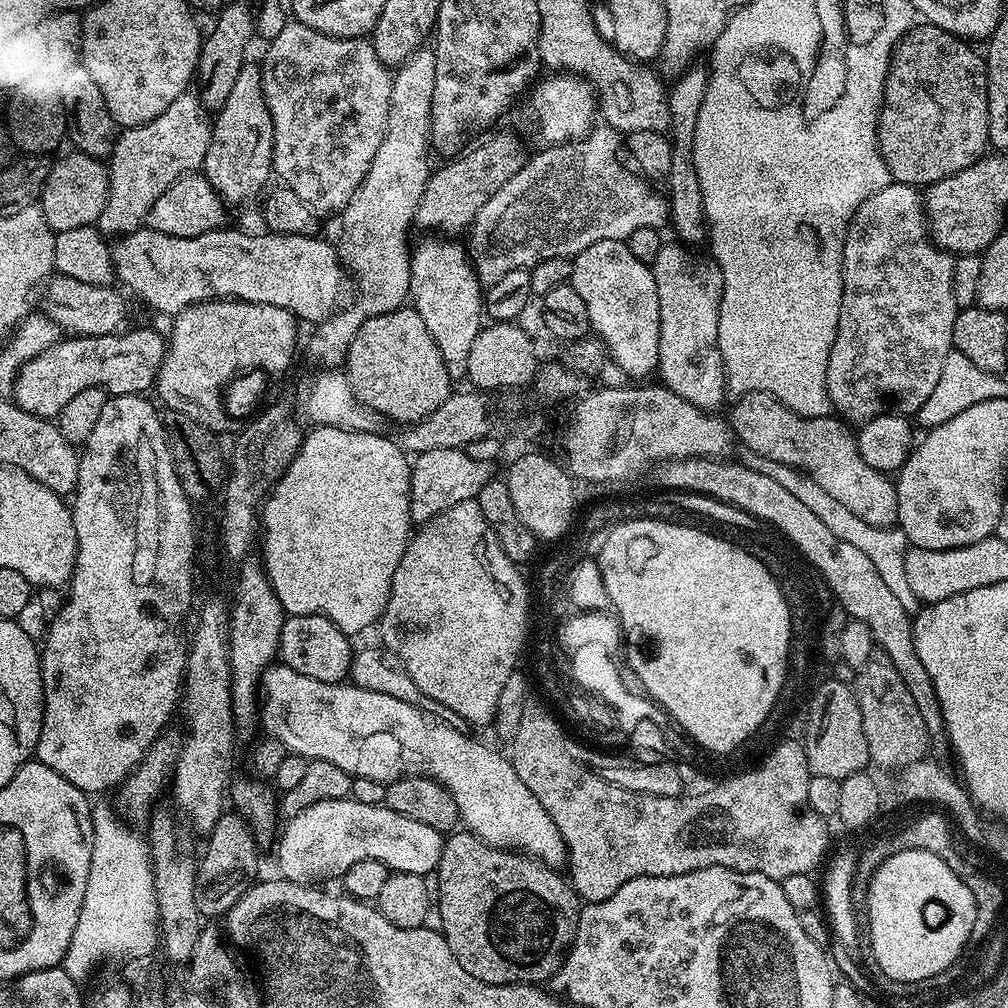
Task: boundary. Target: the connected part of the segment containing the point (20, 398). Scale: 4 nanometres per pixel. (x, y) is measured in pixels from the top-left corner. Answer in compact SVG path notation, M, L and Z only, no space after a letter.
M136 328L133 332L123 332L110 336L73 335L68 338L72 340L61 338L56 344L32 356L15 373L15 384L11 390L14 403L35 416L55 418L62 406L66 406L66 402L74 398L74 394L82 394L82 390L87 388L101 387L109 396L138 396L147 393L147 388L149 391L155 385L156 375L160 373L160 363L164 360L166 351L165 337L160 337L152 328Z

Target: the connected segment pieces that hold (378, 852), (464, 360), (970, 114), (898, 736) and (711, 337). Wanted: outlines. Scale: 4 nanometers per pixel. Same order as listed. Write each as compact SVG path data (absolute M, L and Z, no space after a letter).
M351 798L342 800L319 800L303 808L301 812L295 813L291 817L292 820L284 828L284 833L280 836L280 845L276 848L276 860L280 863L279 875L283 879L294 882L295 884L307 884L309 886L315 885L317 882L324 882L320 880L332 880L343 877L346 870L350 870L350 866L354 866L354 862L362 860L377 860L385 864L391 871L394 872L409 872L410 874L418 874L419 876L427 877L429 874L435 873L436 863L440 860L440 855L444 849L445 837L442 832L432 826L428 826L425 822L415 821L414 818L404 817L402 814L395 813L394 810L385 807L384 804L367 804L366 802L358 802Z
M440 234L425 236L428 237L410 252L410 304L426 322L449 377L463 381L468 374L470 346L474 346L474 338L478 338L482 327L482 285L463 243L455 244L455 239Z
M924 22L921 25L921 28L919 26L909 28L901 36L896 47L892 49L892 63L888 65L888 77L884 83L884 99L880 106L880 120L876 123L876 147L880 149L893 181L897 184L911 184L913 186L927 186L946 178L950 174L958 174L958 170L966 170L966 166L970 166L985 155L986 149L989 147L985 57L980 52L976 53L972 49L975 47L971 43L965 42L961 37L937 28L934 24Z
M873 654L855 673L854 691L858 710L862 710L862 734L866 756L880 768L901 770L912 762L929 755L930 737L922 722L913 695L906 688L902 677L894 668L894 662L885 654Z
M663 243L650 266L659 300L659 354L657 371L661 383L703 412L715 413L726 398L727 369L718 346L718 318L724 275L715 259L696 256L687 245Z

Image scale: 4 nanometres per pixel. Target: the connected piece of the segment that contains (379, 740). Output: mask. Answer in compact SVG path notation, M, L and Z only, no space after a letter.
M284 668L273 671L272 692L263 693L262 716L264 712L264 732L280 739L289 753L306 756L309 760L326 760L334 762L341 770L352 777L361 776L381 782L393 782L403 777L423 776L436 780L453 796L457 814L463 827L479 836L481 840L495 848L515 850L521 854L535 856L549 868L559 869L566 860L566 849L558 826L542 810L542 802L530 794L526 782L518 778L511 759L476 740L471 740L464 732L424 716L423 707L410 702L398 702L390 694L378 694L374 690L359 688L351 682L327 684L318 682L318 678L306 678L298 670Z

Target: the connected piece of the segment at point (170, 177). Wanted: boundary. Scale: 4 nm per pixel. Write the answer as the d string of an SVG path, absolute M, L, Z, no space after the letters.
M191 91L184 92L178 98L174 98L174 102L170 102L170 106L166 106L166 110L162 110L162 114L158 114L158 118L137 128L123 129L116 137L116 145L112 147L110 163L107 165L108 197L98 221L100 232L104 234L135 232L147 221L150 206L154 206L154 202L158 198L162 198L162 194L166 194L166 190L174 181L203 169L206 150L211 141L212 125L209 117L206 115L204 106L200 103L199 95L193 94Z

